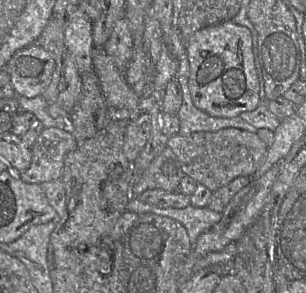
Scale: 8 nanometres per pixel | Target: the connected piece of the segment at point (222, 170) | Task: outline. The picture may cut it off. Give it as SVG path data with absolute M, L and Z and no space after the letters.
M224 128L215 132L198 131L187 135L178 133L168 137L167 147L178 158L184 175L193 178L212 192L236 177L252 177L268 151L268 146L256 132L238 128Z

